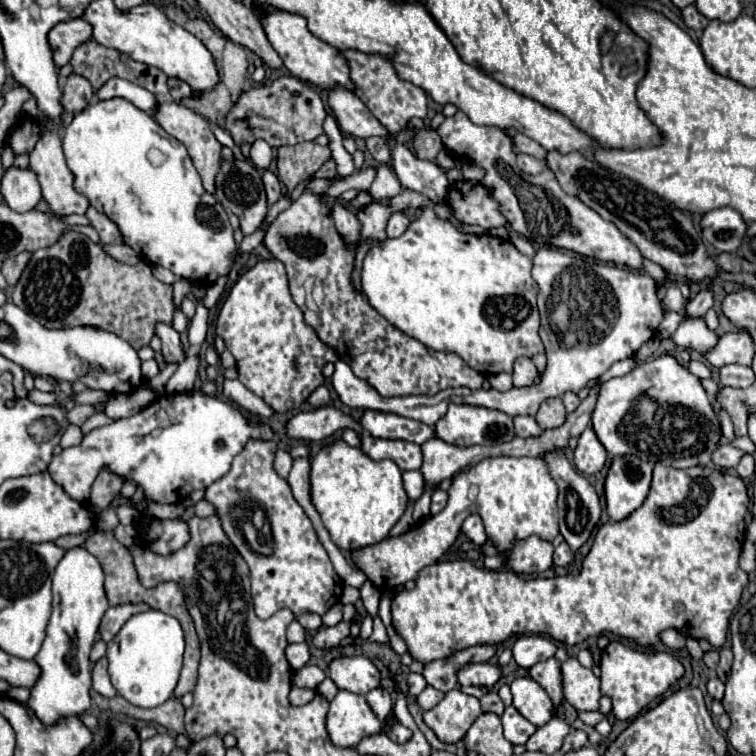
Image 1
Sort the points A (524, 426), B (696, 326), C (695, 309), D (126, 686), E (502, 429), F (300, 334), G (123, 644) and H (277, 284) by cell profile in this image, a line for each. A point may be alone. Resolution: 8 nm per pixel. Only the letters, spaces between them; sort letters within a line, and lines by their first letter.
A
B
C
D G
E
F H

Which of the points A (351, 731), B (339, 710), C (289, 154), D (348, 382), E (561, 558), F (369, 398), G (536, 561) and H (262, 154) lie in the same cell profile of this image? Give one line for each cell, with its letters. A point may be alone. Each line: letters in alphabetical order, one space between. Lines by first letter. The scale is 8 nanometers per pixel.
A B
C
D F
E
G
H

